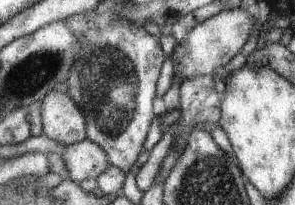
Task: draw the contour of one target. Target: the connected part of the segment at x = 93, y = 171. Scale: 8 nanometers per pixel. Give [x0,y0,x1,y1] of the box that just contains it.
[62,139,112,183]

